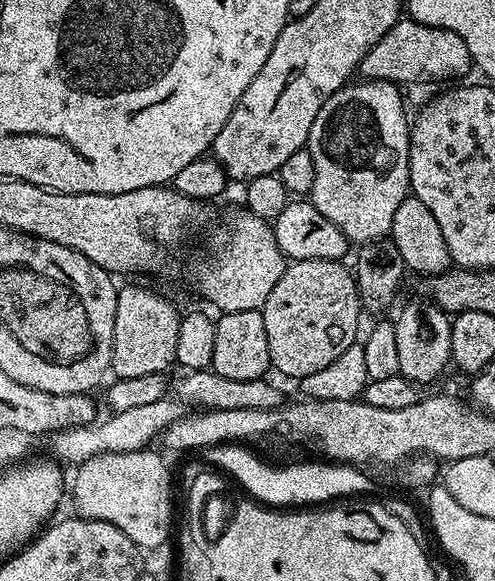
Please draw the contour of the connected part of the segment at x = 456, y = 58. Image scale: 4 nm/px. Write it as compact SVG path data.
M404 17L388 29L382 40L366 53L358 71L363 78L386 80L388 83L406 86L456 79L471 72L473 67L466 41L458 33L424 26Z

